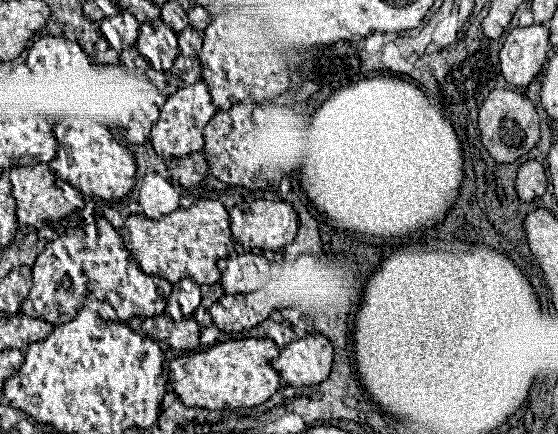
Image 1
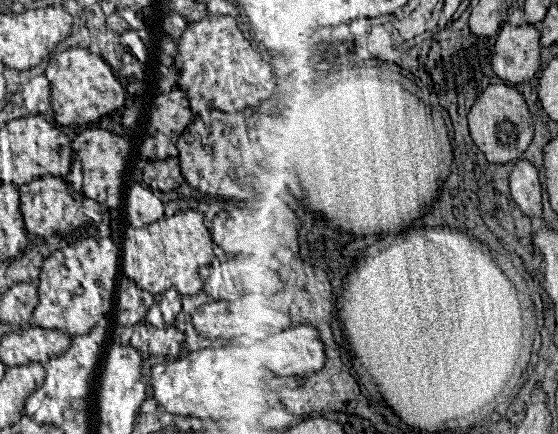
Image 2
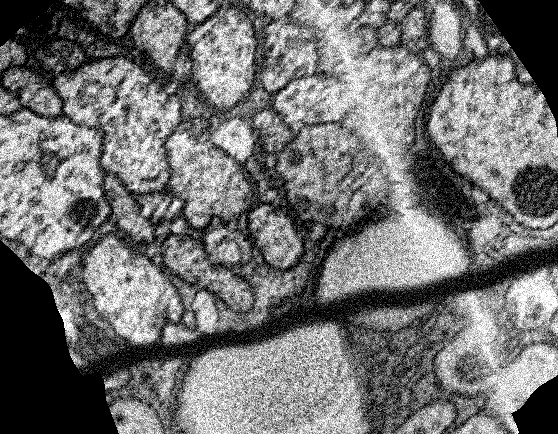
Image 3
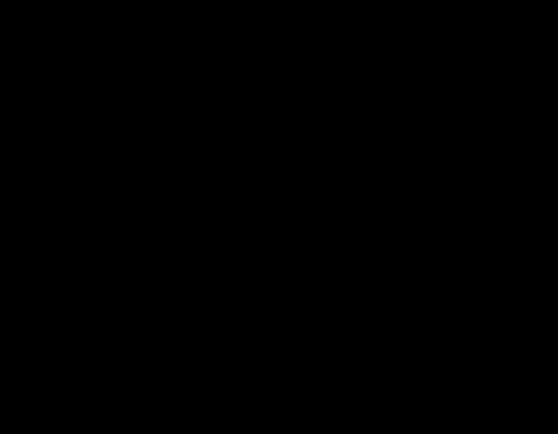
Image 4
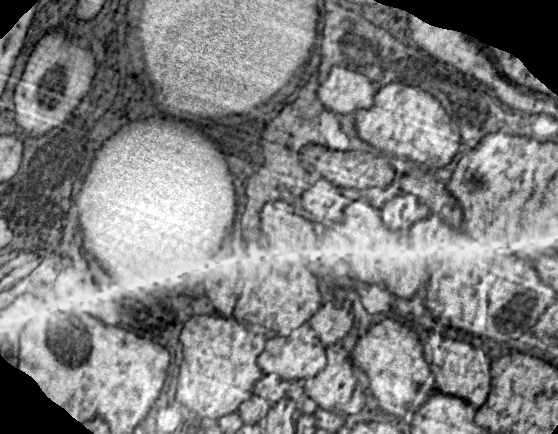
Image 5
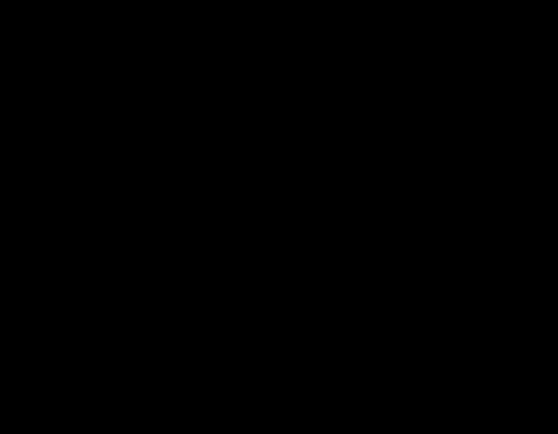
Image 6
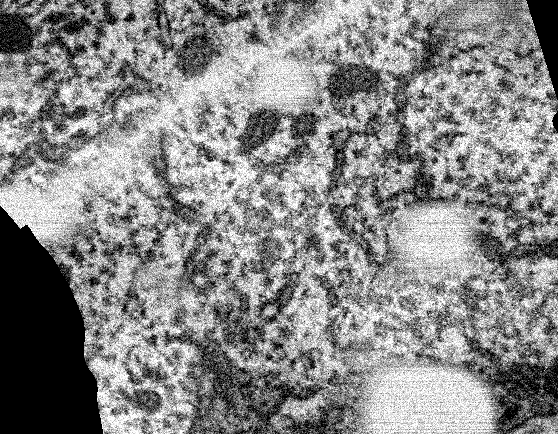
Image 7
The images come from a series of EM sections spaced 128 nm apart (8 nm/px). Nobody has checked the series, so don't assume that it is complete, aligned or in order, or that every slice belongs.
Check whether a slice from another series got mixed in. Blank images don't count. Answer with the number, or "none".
7

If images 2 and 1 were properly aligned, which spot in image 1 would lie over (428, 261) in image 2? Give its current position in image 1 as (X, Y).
(439, 272)

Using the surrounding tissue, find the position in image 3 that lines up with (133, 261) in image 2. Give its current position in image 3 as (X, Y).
(181, 154)

